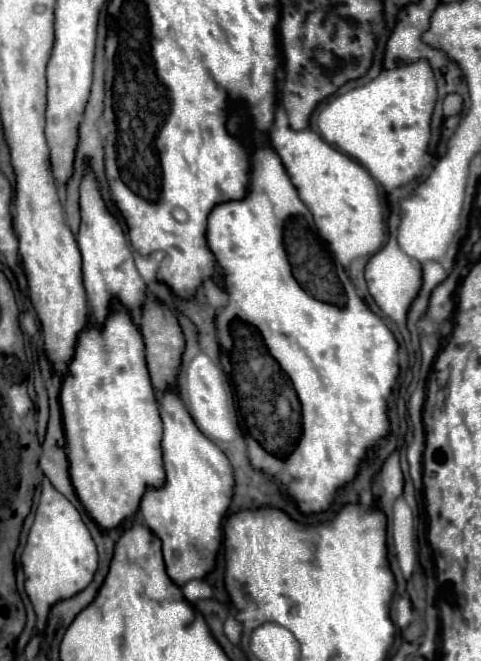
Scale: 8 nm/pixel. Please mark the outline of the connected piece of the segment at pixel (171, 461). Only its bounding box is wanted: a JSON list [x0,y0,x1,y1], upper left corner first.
[140,389,234,585]

